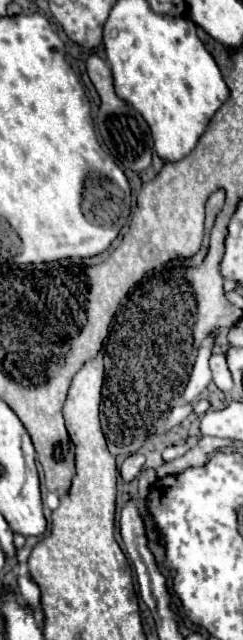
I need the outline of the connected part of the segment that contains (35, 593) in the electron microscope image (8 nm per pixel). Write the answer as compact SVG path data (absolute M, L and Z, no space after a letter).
M28 576L18 580L18 590L20 590L20 596L24 598L26 606L40 608L40 590L38 590L38 586Z

